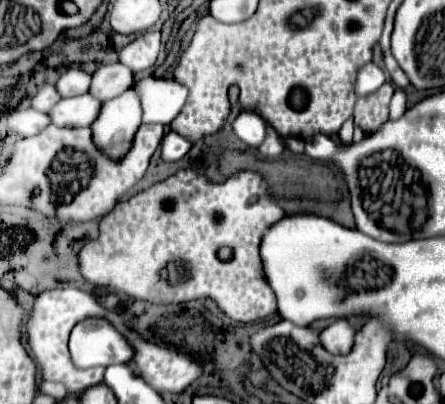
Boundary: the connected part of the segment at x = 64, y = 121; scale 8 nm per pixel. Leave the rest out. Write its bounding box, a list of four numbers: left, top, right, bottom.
[52,93,102,127]

